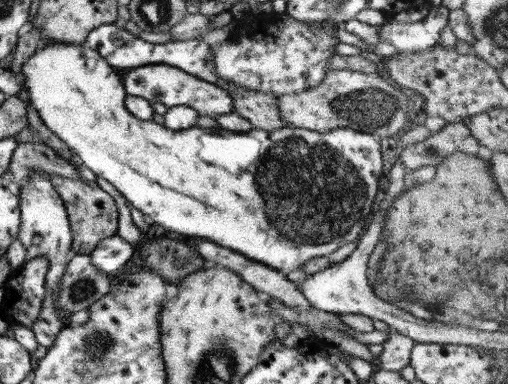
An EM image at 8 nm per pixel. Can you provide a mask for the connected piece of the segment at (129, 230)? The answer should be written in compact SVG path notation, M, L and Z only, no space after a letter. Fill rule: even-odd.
M101 176L96 177L96 183L101 188L110 194L115 200L115 206L117 206L118 221L117 221L117 235L123 240L129 242L129 244L136 246L141 239L140 229L133 222L130 205L126 198L119 193L116 187L113 187L109 181L103 179Z

